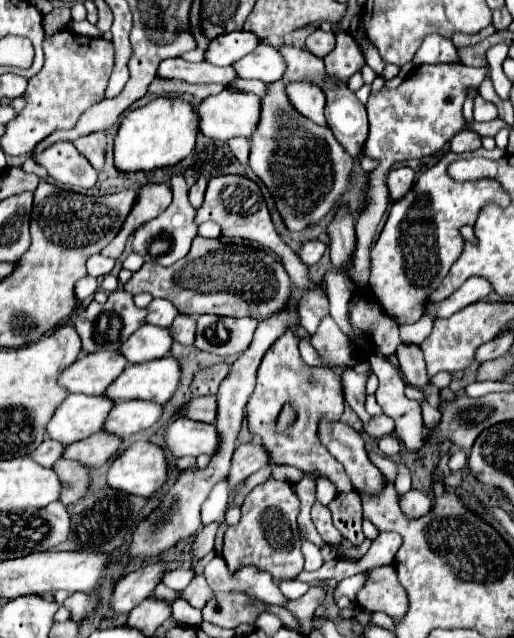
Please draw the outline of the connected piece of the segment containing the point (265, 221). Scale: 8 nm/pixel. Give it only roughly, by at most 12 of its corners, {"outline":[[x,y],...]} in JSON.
{"outline":[[245,176],[209,180],[195,222],[213,220],[279,256],[307,292],[307,266],[277,236],[261,188]]}

